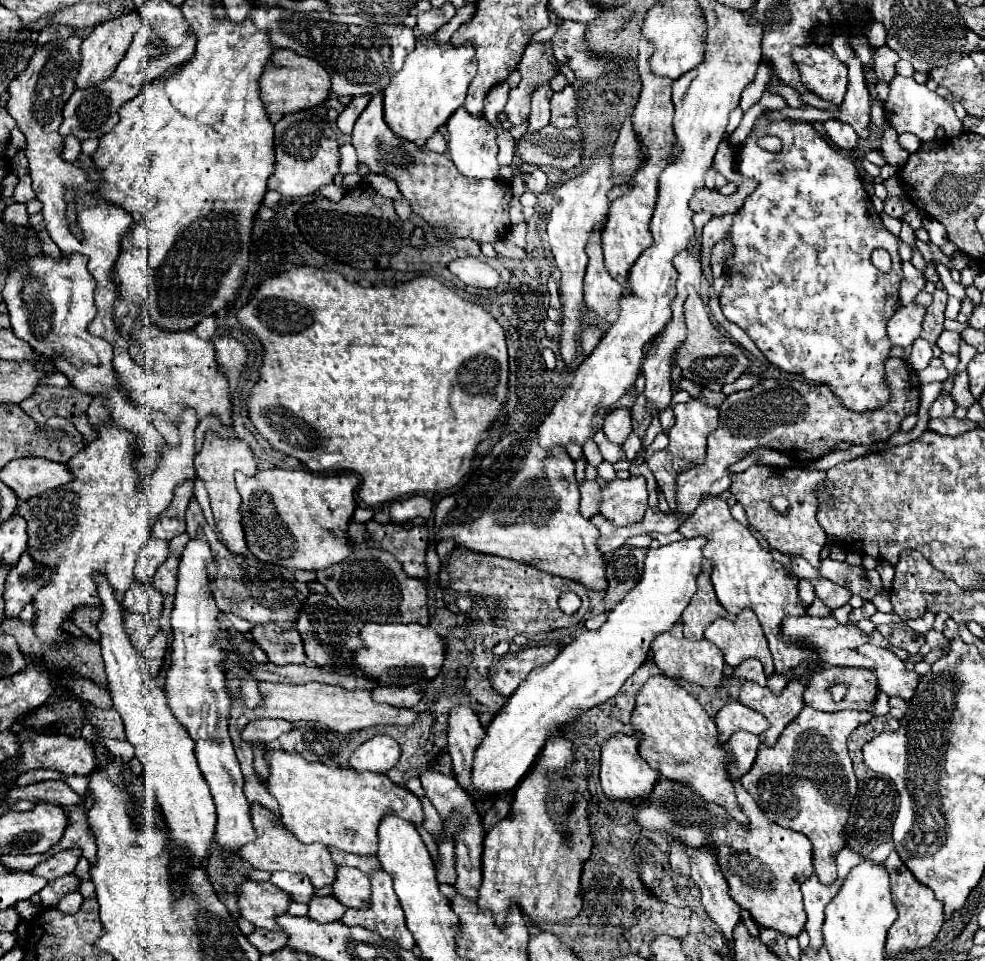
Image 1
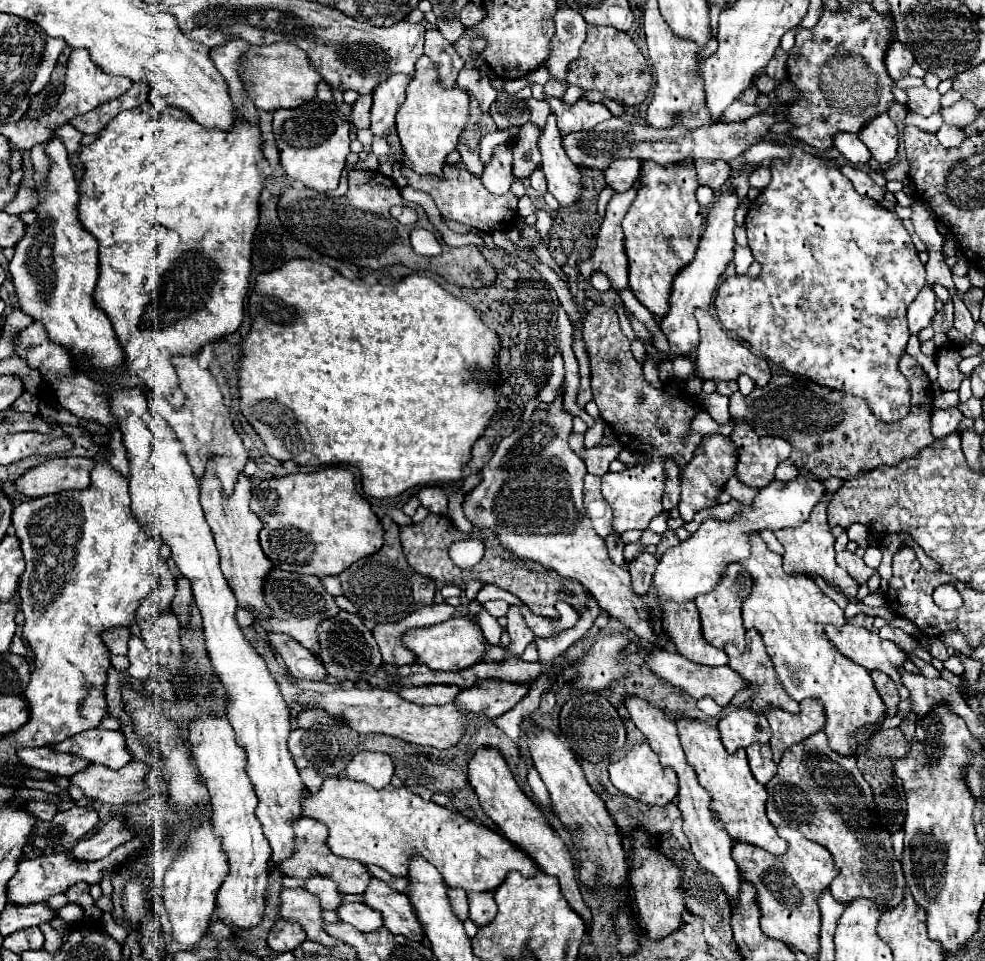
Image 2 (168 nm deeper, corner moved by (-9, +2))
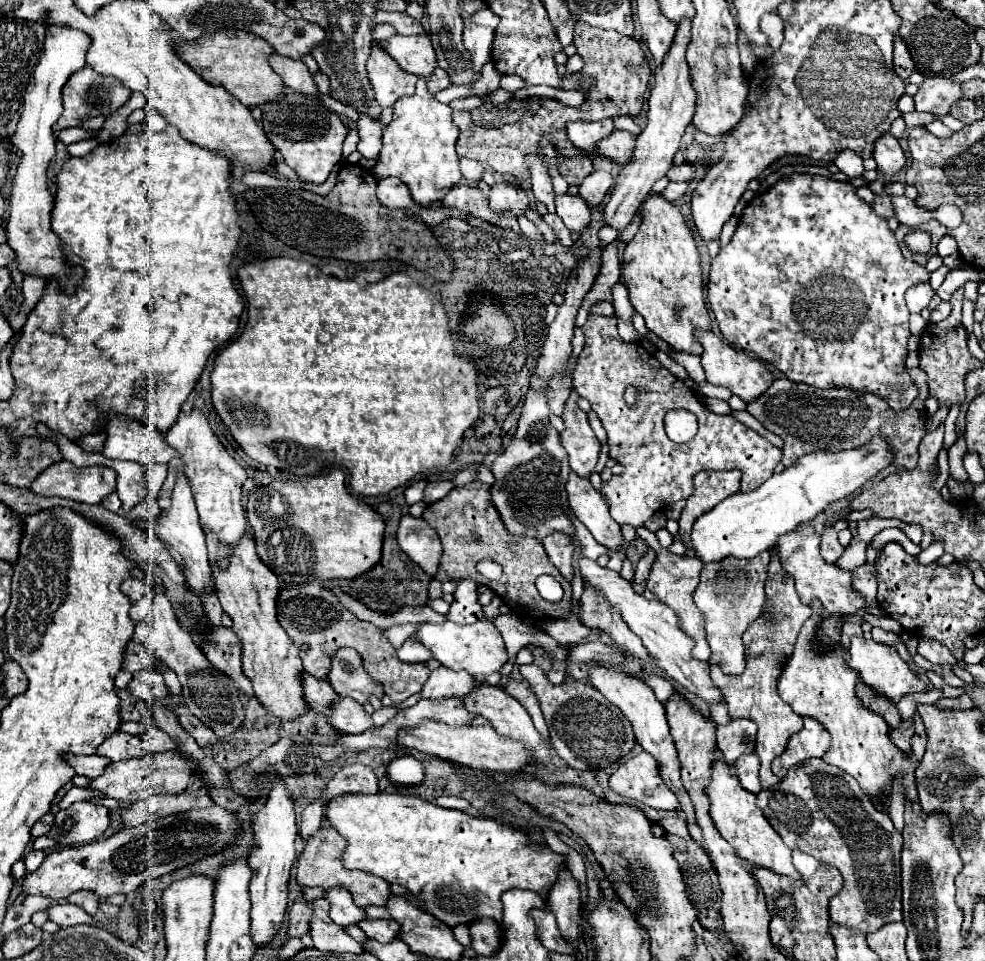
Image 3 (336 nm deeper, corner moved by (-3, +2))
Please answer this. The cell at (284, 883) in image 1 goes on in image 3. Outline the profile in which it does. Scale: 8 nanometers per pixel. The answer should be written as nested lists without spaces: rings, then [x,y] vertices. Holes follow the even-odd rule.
[[[329,889],[327,899],[331,903],[329,915],[337,925],[347,927],[347,925],[357,925],[367,919],[367,913],[353,903],[351,893],[347,889]]]

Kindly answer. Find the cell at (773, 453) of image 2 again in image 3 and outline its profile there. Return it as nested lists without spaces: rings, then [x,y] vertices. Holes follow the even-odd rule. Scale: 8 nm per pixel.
[[[589,315],[583,325],[583,335],[585,347],[571,377],[575,391],[591,403],[591,409],[599,415],[607,431],[609,459],[623,465],[623,473],[603,483],[603,493],[611,503],[611,517],[619,525],[641,527],[653,513],[691,497],[695,491],[693,477],[699,471],[739,469],[743,473],[743,493],[755,491],[773,475],[781,461],[781,451],[731,415],[725,417],[709,411],[683,381],[669,373],[657,357],[641,345],[641,341],[625,343],[617,333],[617,317]],[[627,387],[637,387],[639,391],[635,407],[629,407],[623,399]],[[671,409],[687,409],[697,415],[699,431],[695,439],[675,443],[667,437],[663,417]]]

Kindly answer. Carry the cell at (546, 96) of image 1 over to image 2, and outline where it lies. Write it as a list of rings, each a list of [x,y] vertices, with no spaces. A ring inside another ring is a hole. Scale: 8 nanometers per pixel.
[[[555,113],[547,117],[547,123],[539,137],[541,169],[547,177],[547,189],[559,201],[559,205],[573,205],[581,191],[581,173],[573,165],[561,145],[561,133],[555,125]]]

